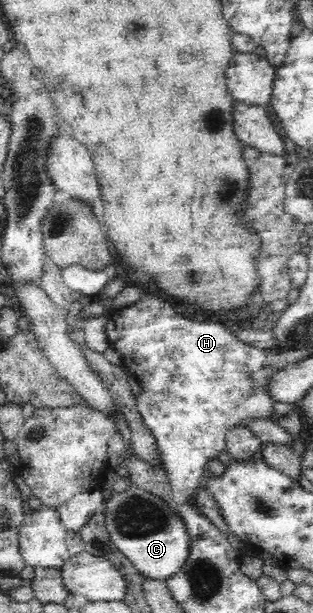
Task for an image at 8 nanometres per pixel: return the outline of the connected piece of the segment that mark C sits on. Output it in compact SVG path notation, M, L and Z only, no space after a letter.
M135 485L125 491L106 494L103 507L111 541L131 560L140 574L166 581L183 569L191 553L191 536L177 507Z

